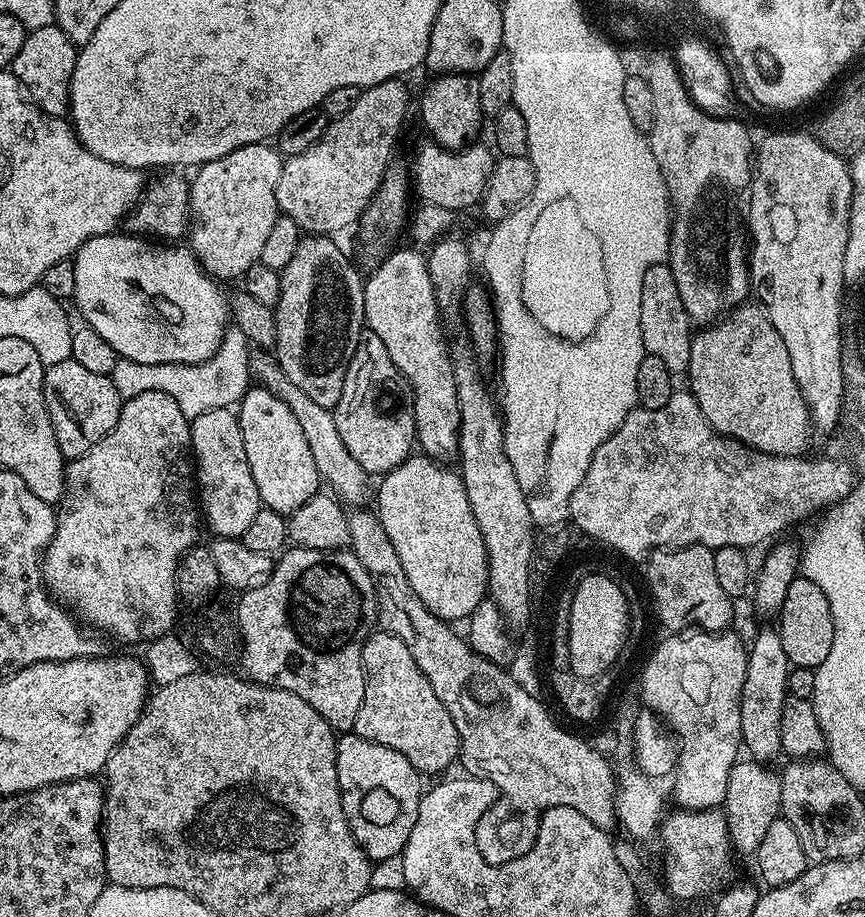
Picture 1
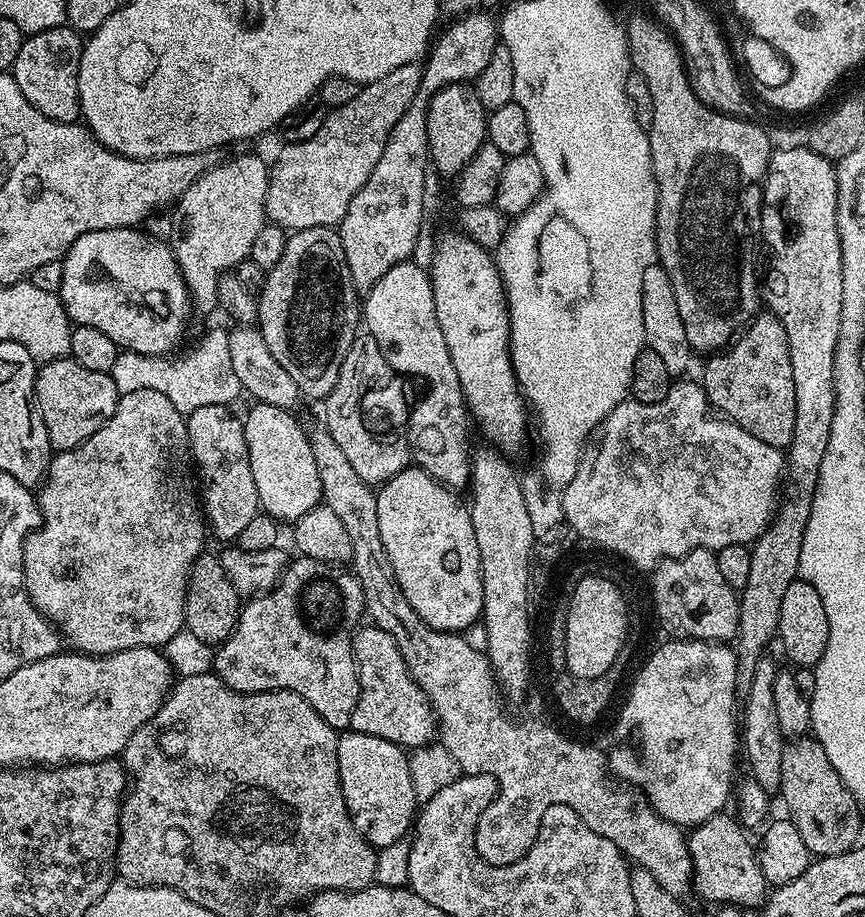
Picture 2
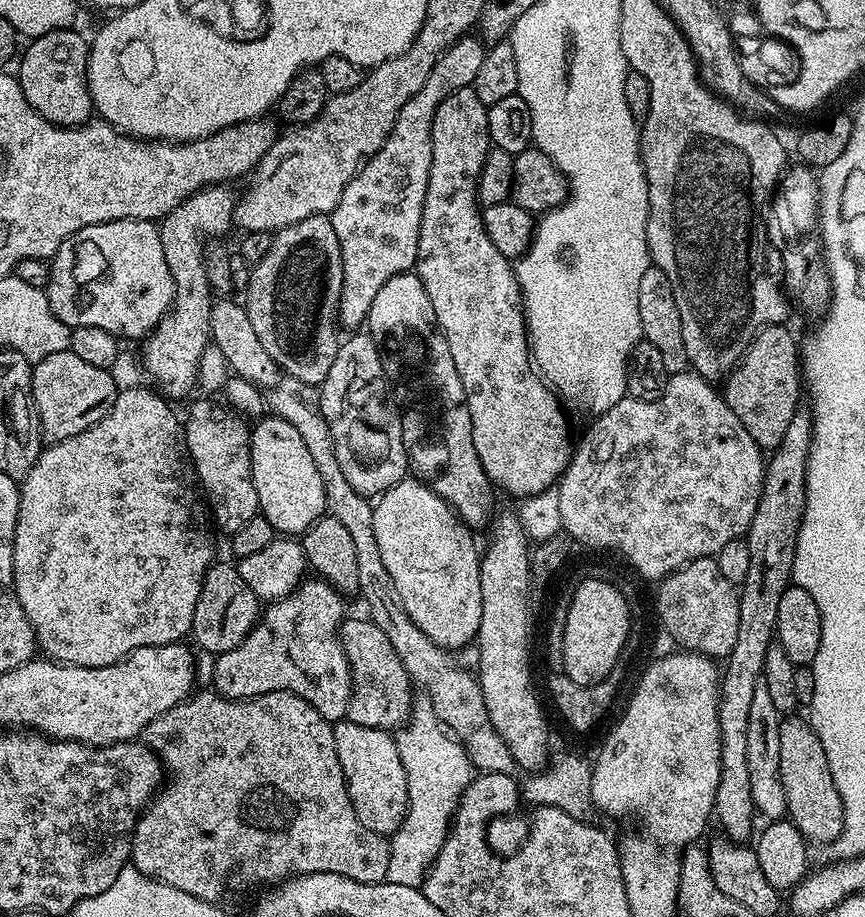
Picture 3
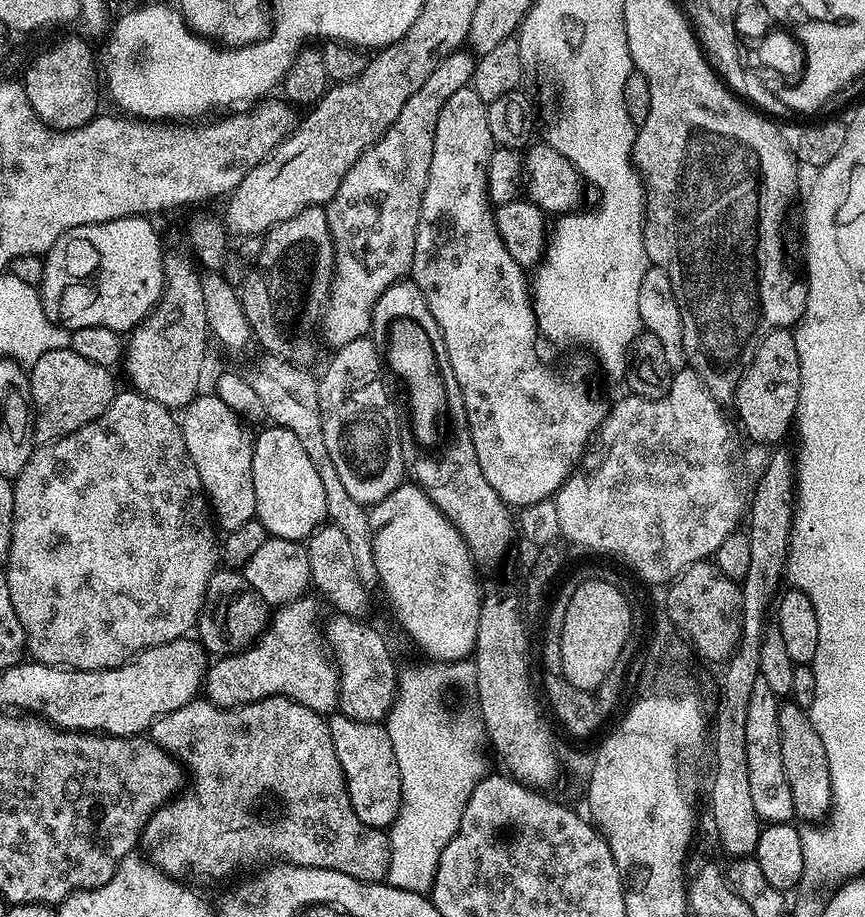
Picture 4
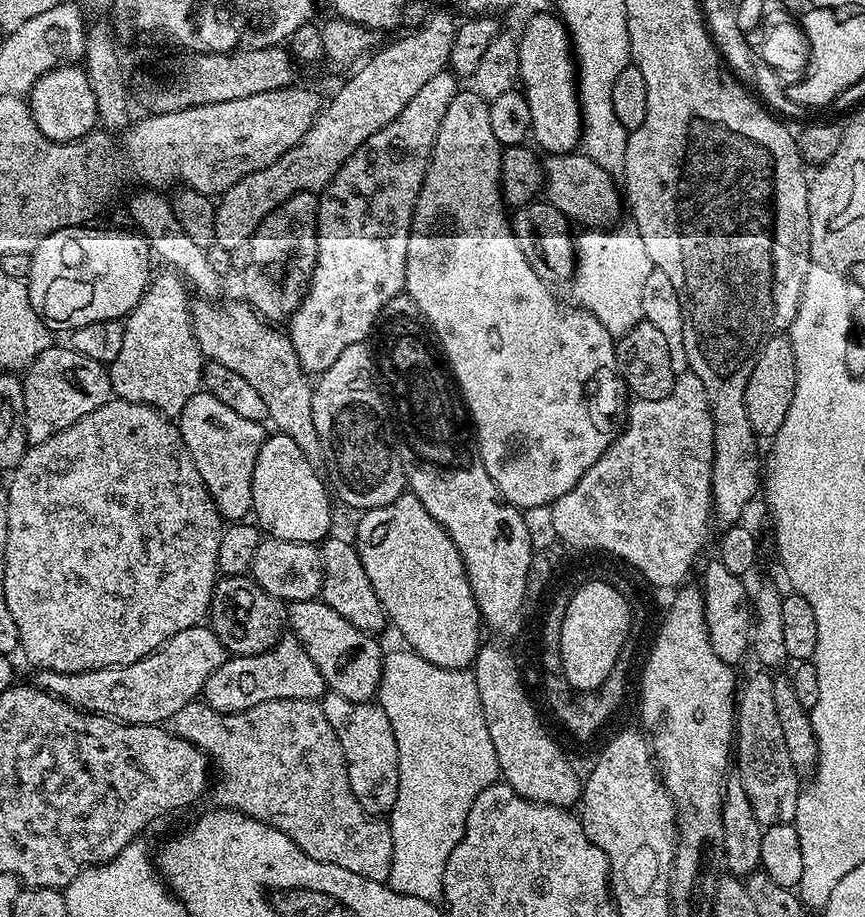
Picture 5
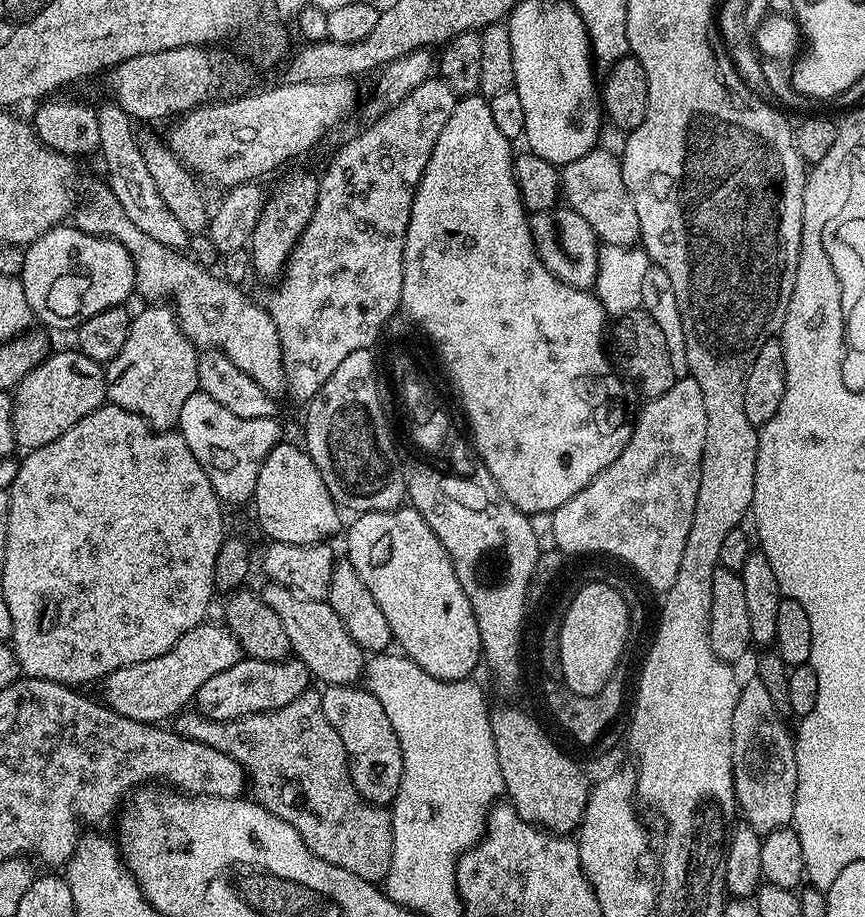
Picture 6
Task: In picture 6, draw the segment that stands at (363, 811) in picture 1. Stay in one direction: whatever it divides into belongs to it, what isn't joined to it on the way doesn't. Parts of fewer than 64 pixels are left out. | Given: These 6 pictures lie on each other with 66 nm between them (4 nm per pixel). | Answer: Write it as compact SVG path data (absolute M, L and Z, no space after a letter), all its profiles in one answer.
M333 684L322 692L322 714L326 714L336 736L346 746L350 778L363 800L377 806L391 805L402 782L402 746L382 702L367 687L356 684Z

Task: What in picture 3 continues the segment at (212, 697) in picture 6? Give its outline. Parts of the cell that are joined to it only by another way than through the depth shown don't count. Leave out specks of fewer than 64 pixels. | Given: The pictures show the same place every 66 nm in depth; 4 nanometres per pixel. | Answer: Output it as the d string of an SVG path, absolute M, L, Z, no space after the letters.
M308 578L289 596L271 601L263 609L248 637L234 646L234 650L226 650L215 657L211 687L216 695L225 700L253 700L256 696L271 692L293 692L298 694L298 698L310 702L310 706L314 706L314 710L318 710L322 718L330 722L345 719L352 697L352 672L348 668L348 659L337 635L340 625L346 619L344 600L345 597L325 580Z

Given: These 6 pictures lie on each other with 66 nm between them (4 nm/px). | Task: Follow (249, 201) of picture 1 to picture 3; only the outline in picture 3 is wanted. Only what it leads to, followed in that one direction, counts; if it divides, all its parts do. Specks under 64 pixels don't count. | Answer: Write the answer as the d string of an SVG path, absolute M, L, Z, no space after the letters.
M222 184L203 188L174 206L174 210L167 212L158 224L162 254L166 254L166 266L174 282L174 298L170 311L143 341L142 368L145 373L148 371L153 380L151 383L169 397L180 396L197 387L203 352L212 339L210 314L214 291L208 282L208 269L204 262L206 244L200 241L200 232L233 231L238 196L230 189Z

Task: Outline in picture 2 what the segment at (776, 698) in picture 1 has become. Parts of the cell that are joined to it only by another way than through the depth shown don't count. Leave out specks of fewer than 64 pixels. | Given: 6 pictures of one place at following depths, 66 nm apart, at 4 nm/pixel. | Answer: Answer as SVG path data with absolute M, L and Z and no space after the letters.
M771 658L760 660L754 670L754 682L742 702L742 752L748 755L751 779L756 780L758 786L769 794L780 791L782 754L786 743L786 737L778 726L778 714L774 710L774 678L777 671L778 665Z

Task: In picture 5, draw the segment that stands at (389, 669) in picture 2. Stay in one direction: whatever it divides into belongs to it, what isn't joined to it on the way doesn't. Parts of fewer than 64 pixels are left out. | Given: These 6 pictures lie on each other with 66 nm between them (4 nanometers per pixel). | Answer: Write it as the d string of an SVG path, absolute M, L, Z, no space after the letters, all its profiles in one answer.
M323 599L293 600L286 608L286 624L291 635L298 637L300 644L310 654L318 674L331 691L350 698L350 702L369 703L380 691L384 652L375 635L350 626L338 610L325 604Z

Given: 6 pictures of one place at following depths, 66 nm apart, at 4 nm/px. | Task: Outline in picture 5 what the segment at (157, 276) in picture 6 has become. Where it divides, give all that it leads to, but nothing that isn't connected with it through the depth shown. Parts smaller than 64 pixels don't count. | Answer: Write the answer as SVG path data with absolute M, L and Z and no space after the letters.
M208 298L197 299L192 304L192 329L200 347L200 353L211 363L226 366L234 374L242 374L250 386L266 402L268 420L279 435L291 438L302 449L302 454L317 470L325 467L322 442L318 442L318 430L314 430L312 409L313 381L298 362L298 354L292 339L279 327L263 319L251 304L243 299L232 300L223 308Z

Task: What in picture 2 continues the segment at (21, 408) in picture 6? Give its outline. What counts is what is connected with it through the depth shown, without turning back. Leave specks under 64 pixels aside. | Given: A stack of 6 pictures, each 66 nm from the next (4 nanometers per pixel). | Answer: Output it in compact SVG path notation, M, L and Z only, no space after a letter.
M71 358L42 364L36 370L36 406L56 452L65 452L90 438L114 414L121 394L109 373L86 370Z

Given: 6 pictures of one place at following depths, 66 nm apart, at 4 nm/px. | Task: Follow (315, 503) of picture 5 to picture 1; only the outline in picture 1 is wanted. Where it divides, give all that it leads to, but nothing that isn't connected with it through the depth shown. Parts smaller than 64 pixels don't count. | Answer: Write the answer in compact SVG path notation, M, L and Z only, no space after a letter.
M259 386L249 387L243 400L238 405L240 429L242 430L242 446L246 446L246 462L250 462L250 474L254 474L254 486L258 486L260 503L275 512L291 514L302 506L311 496L321 491L322 481L318 474L318 466L314 466L314 454L310 454L310 446L306 442L306 434L302 434L302 426L298 426L298 418L294 418L294 410L278 398L270 390Z

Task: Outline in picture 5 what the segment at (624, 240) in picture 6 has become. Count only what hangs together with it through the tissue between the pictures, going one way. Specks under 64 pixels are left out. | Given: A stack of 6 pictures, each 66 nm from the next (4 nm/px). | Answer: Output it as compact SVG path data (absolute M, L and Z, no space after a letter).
M552 154L547 159L543 161L547 203L562 210L577 225L584 224L580 226L592 230L604 230L619 221L616 219L620 216L620 204L622 208L622 192L617 181L612 181L609 169L583 154Z

